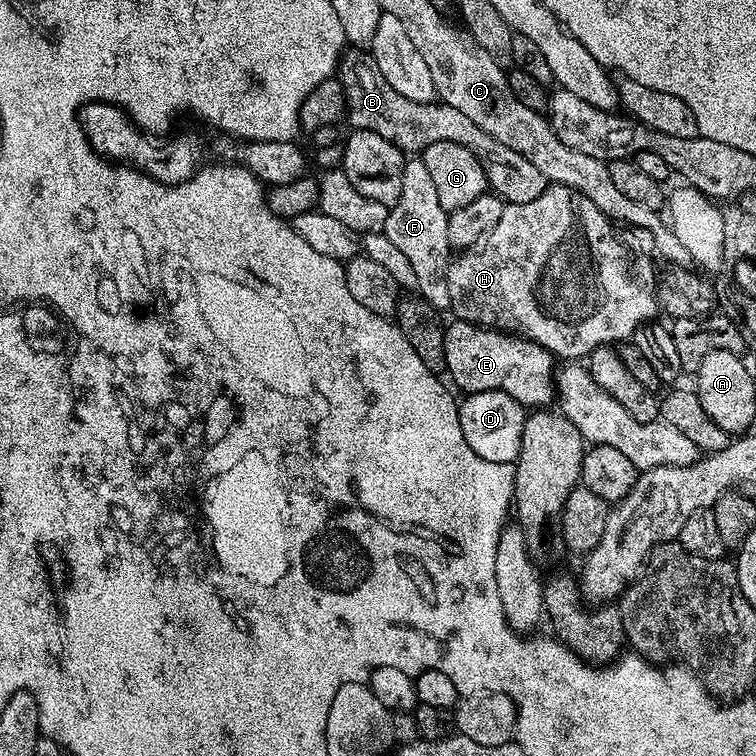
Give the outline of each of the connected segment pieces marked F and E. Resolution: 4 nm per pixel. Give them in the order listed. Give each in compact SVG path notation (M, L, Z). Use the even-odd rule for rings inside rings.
M405 159L402 170L402 194L398 194L398 202L389 207L383 233L410 261L416 279L415 291L437 310L448 310L452 307L450 290L446 286L448 265L454 255L454 250L448 245L446 238L448 214L442 202L438 202L438 193L434 190L434 182L430 179L429 172L426 171L424 159Z
M453 319L444 329L444 345L446 346L446 362L444 367L447 375L452 375L451 383L461 388L461 393L471 394L474 392L485 392L494 390L495 392L505 392L510 394L519 404L523 404L525 409L540 410L551 405L554 400L554 357L551 352L547 352L541 344L534 343L533 340L526 340L519 334L497 330L492 326L481 326L471 324L465 320Z

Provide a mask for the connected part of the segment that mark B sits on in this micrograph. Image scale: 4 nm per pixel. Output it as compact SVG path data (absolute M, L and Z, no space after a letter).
M351 46L345 47L344 52L340 55L338 79L346 94L346 106L348 107L346 120L347 123L352 123L353 129L374 130L374 134L382 134L382 138L386 138L386 142L394 142L394 146L398 146L400 151L405 154L423 153L424 148L434 142L458 142L458 146L466 146L466 150L470 150L470 154L474 154L474 158L478 158L488 179L489 189L509 204L532 202L534 198L538 198L538 194L542 194L544 188L548 187L550 181L542 174L542 170L538 170L538 166L526 162L526 158L522 158L522 154L518 154L518 150L510 150L510 146L498 142L498 138L494 138L491 134L486 134L486 130L482 130L482 126L476 125L466 114L454 110L454 106L443 102L410 102L410 98L402 98L402 94L398 94L398 90L394 90L394 86L390 86L390 82L386 82L386 78L382 78L375 62L372 61L371 51Z

